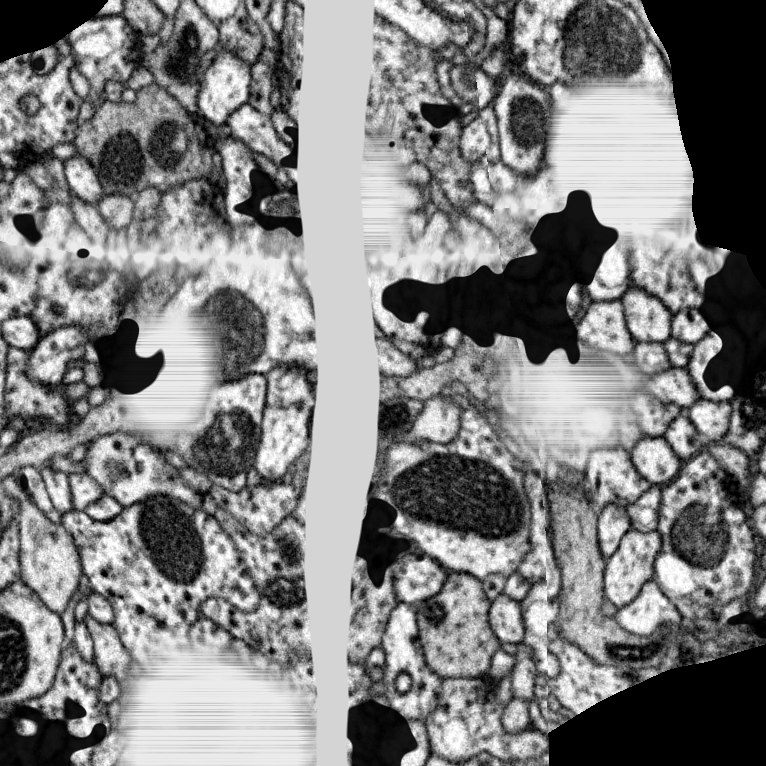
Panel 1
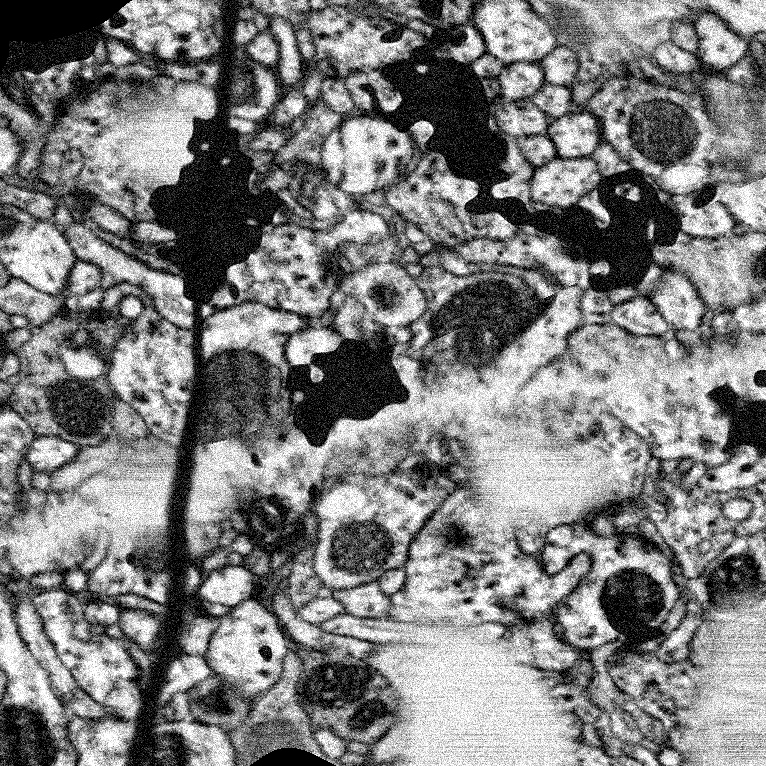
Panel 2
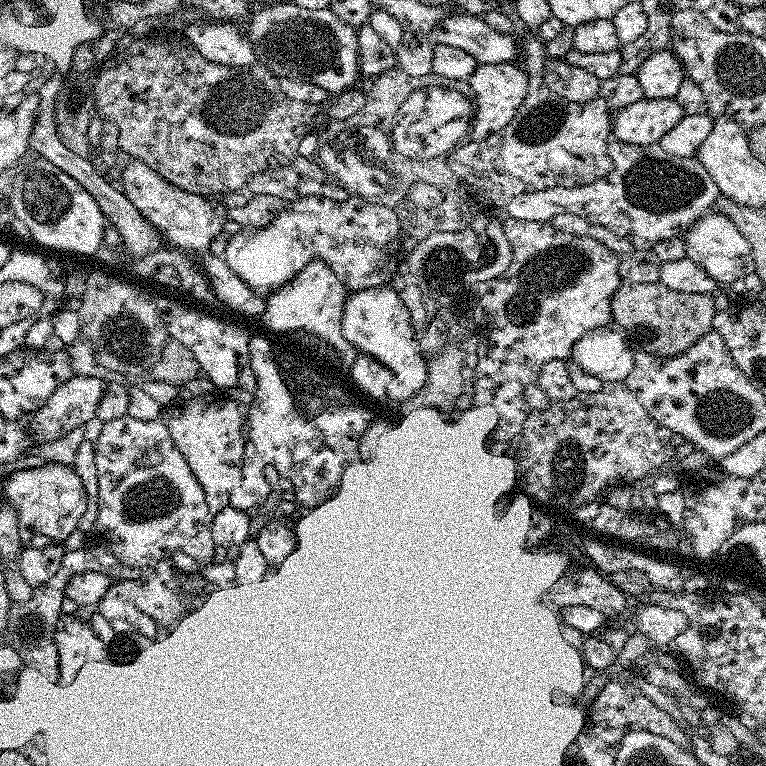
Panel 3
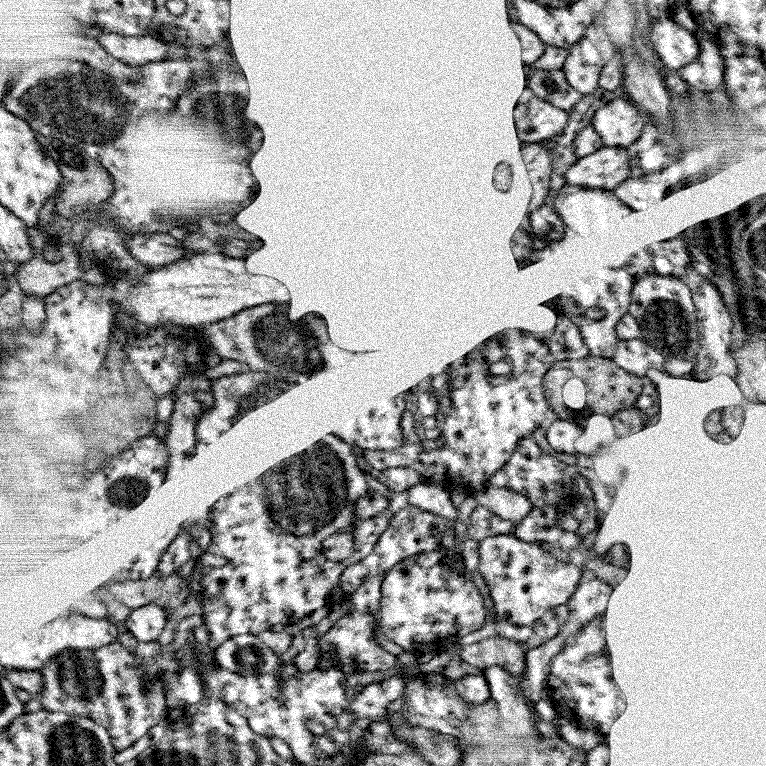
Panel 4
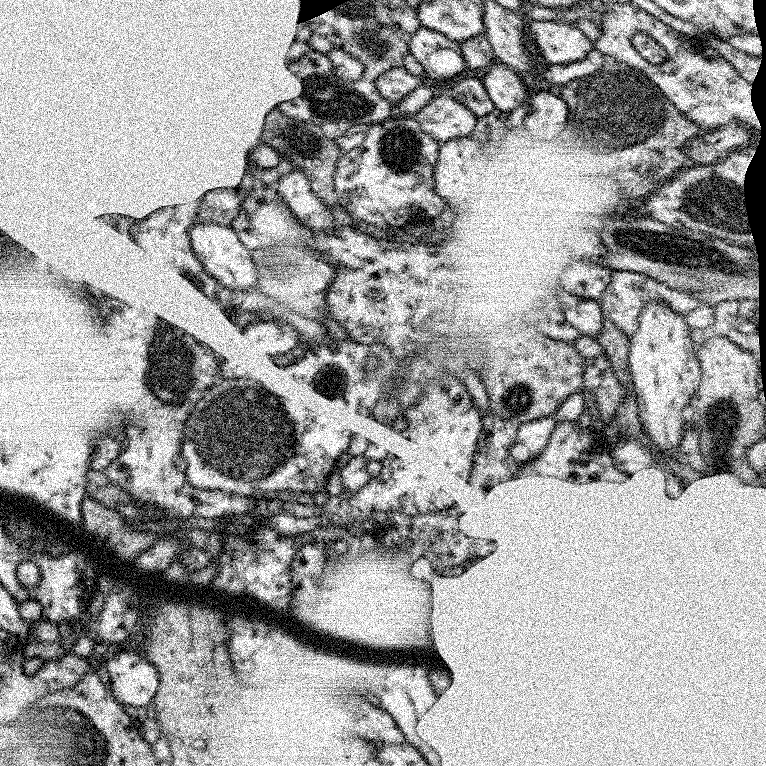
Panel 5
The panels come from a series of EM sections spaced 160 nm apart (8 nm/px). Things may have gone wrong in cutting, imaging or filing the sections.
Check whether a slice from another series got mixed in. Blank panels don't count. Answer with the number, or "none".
none

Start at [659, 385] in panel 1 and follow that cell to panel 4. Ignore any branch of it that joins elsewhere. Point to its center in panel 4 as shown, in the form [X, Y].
[584, 61]

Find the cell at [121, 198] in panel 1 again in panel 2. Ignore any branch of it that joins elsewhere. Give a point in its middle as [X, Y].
[92, 460]

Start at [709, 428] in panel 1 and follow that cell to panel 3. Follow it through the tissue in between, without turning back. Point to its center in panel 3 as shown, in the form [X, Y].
[629, 22]

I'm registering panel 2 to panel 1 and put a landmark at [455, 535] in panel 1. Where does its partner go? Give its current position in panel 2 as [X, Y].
[532, 331]

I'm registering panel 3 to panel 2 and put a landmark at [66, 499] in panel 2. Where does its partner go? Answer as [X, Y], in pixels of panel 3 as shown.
[111, 434]

